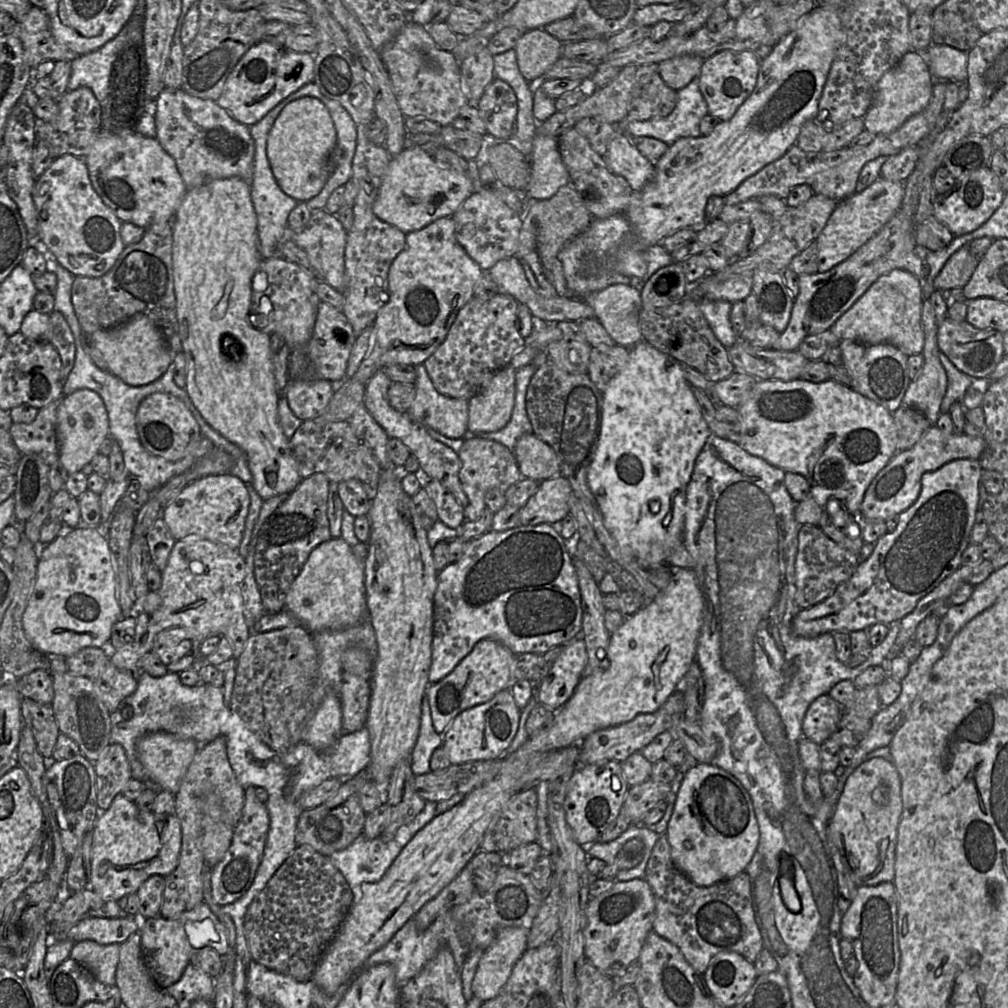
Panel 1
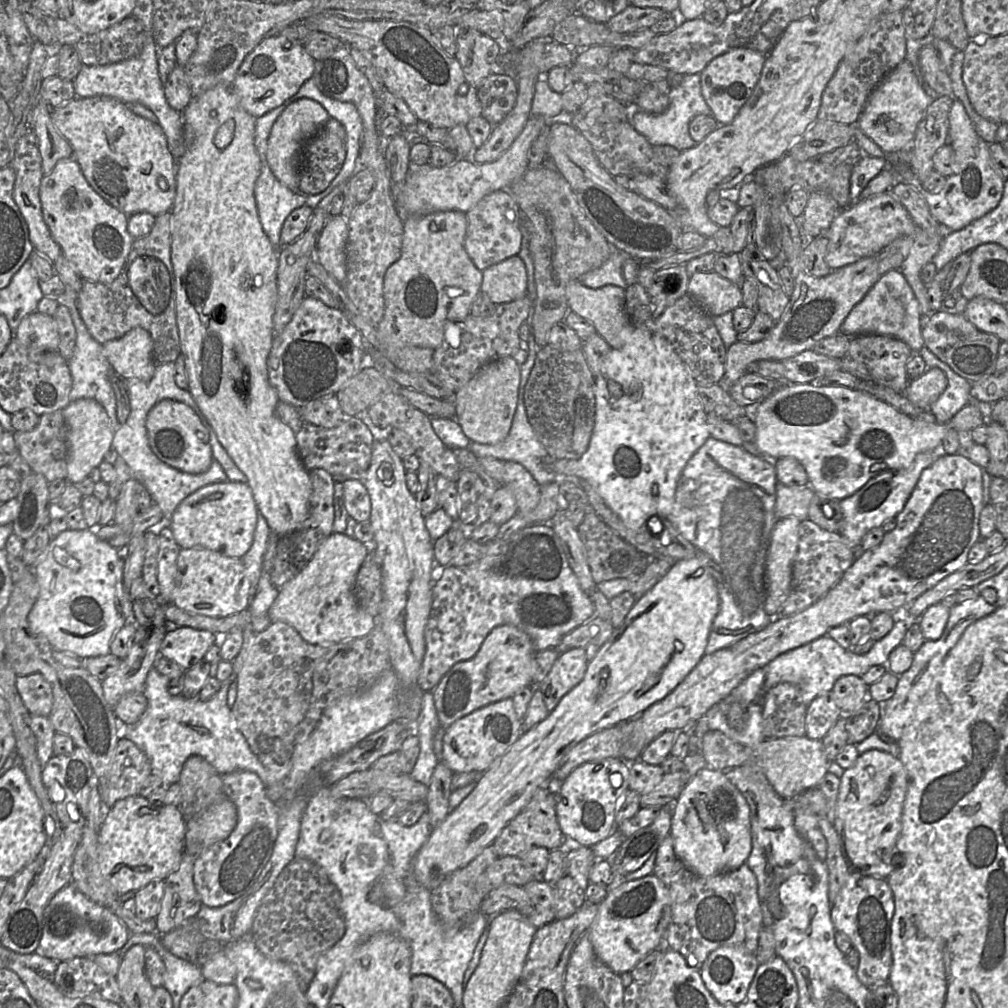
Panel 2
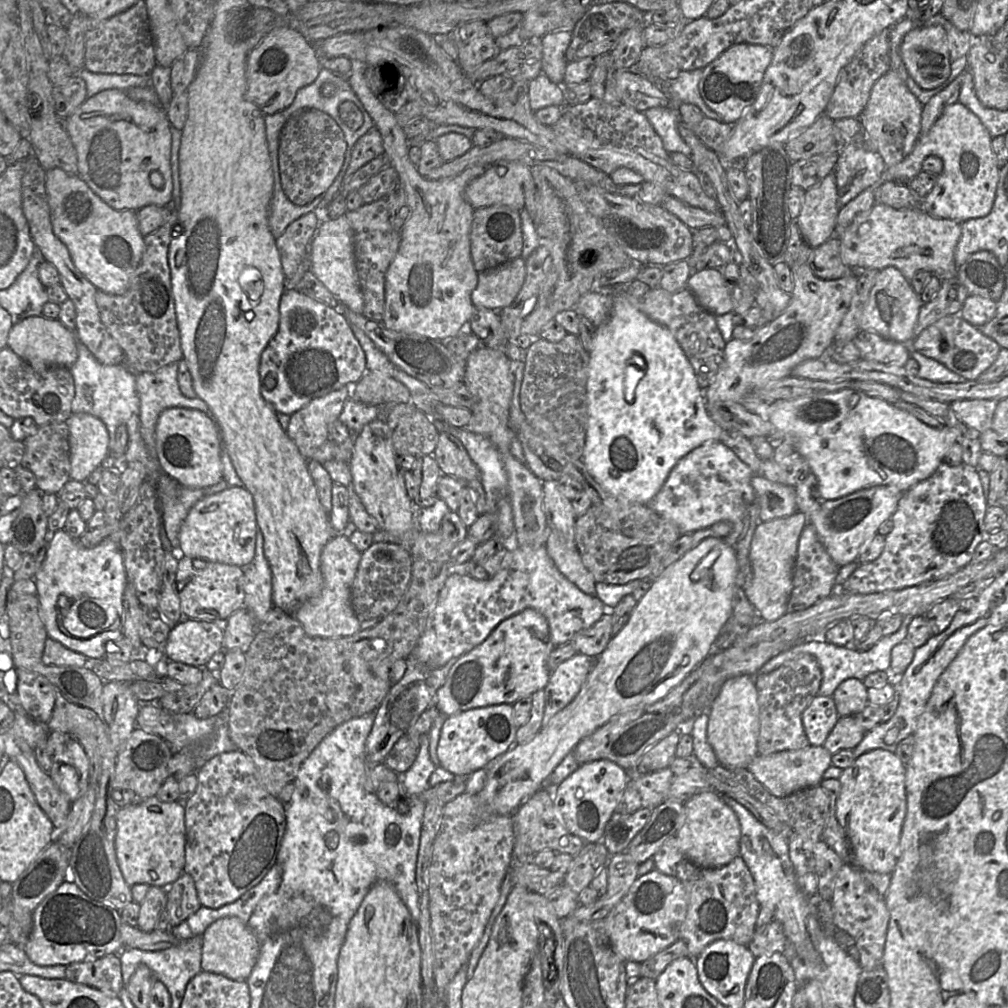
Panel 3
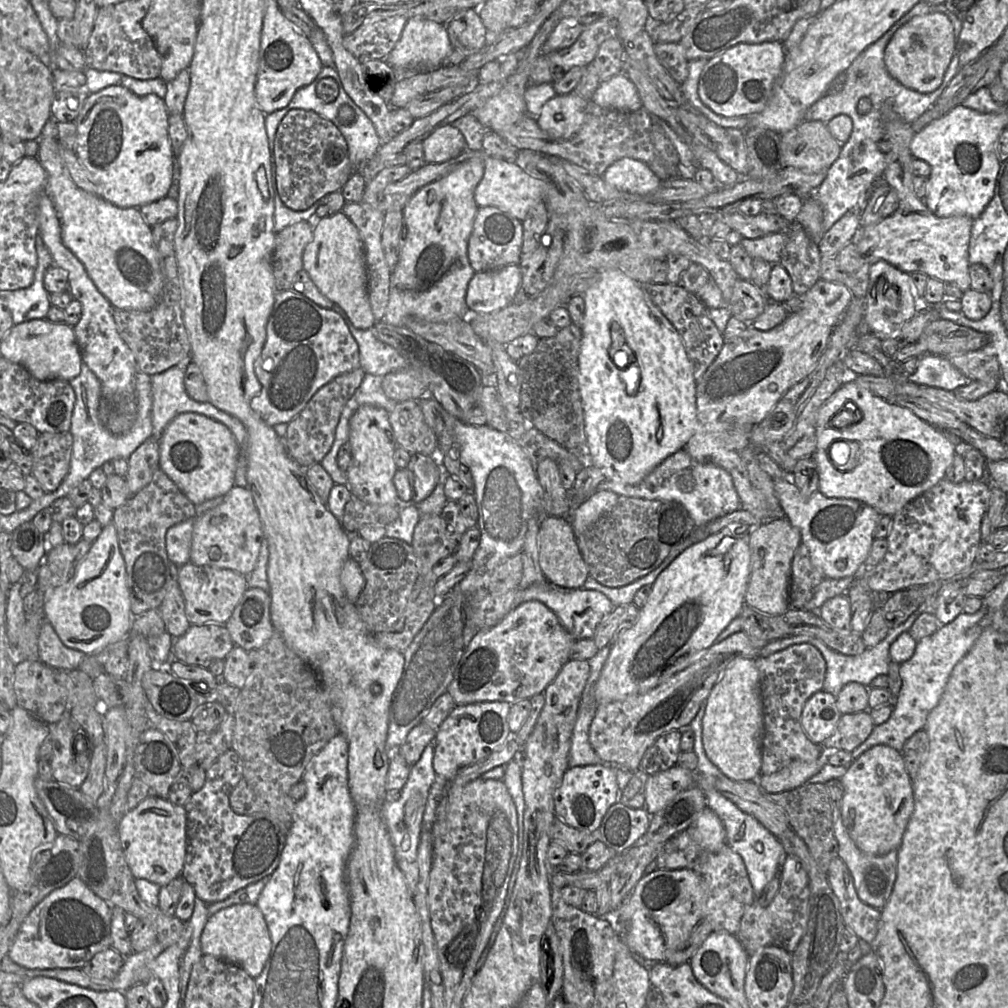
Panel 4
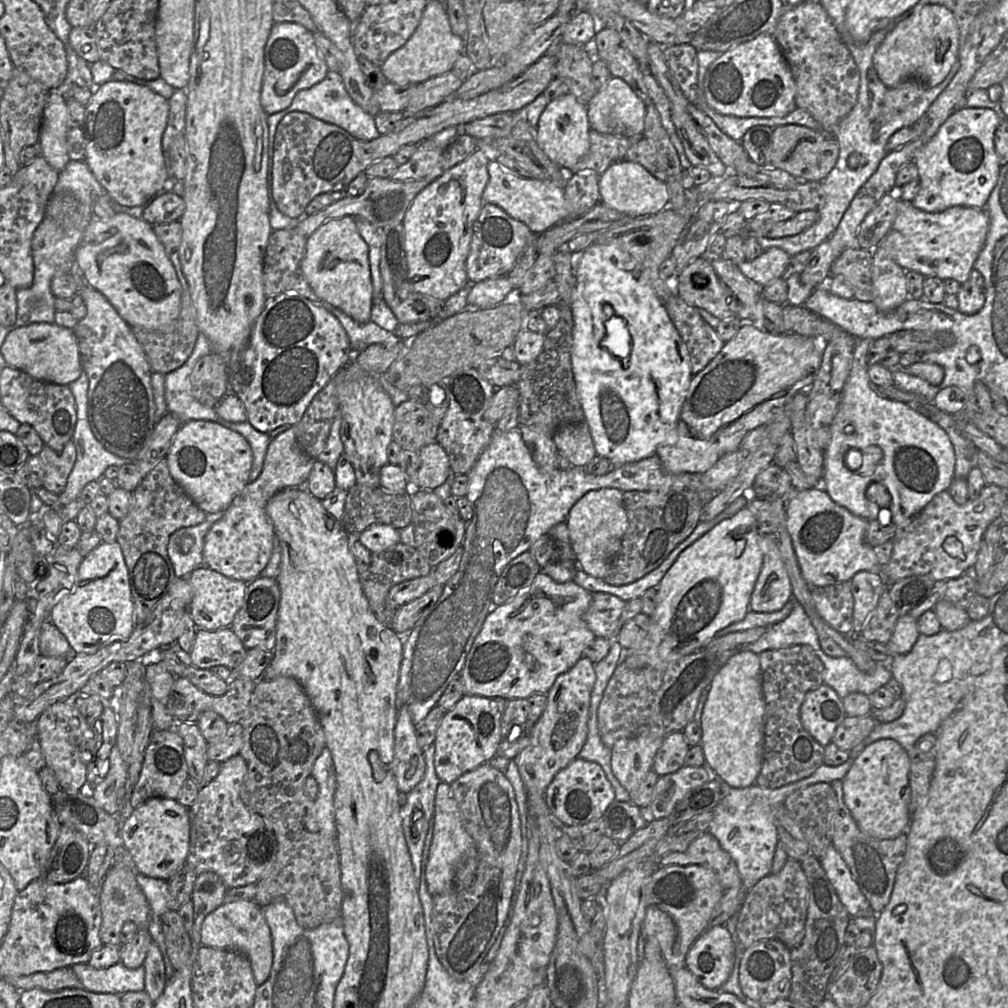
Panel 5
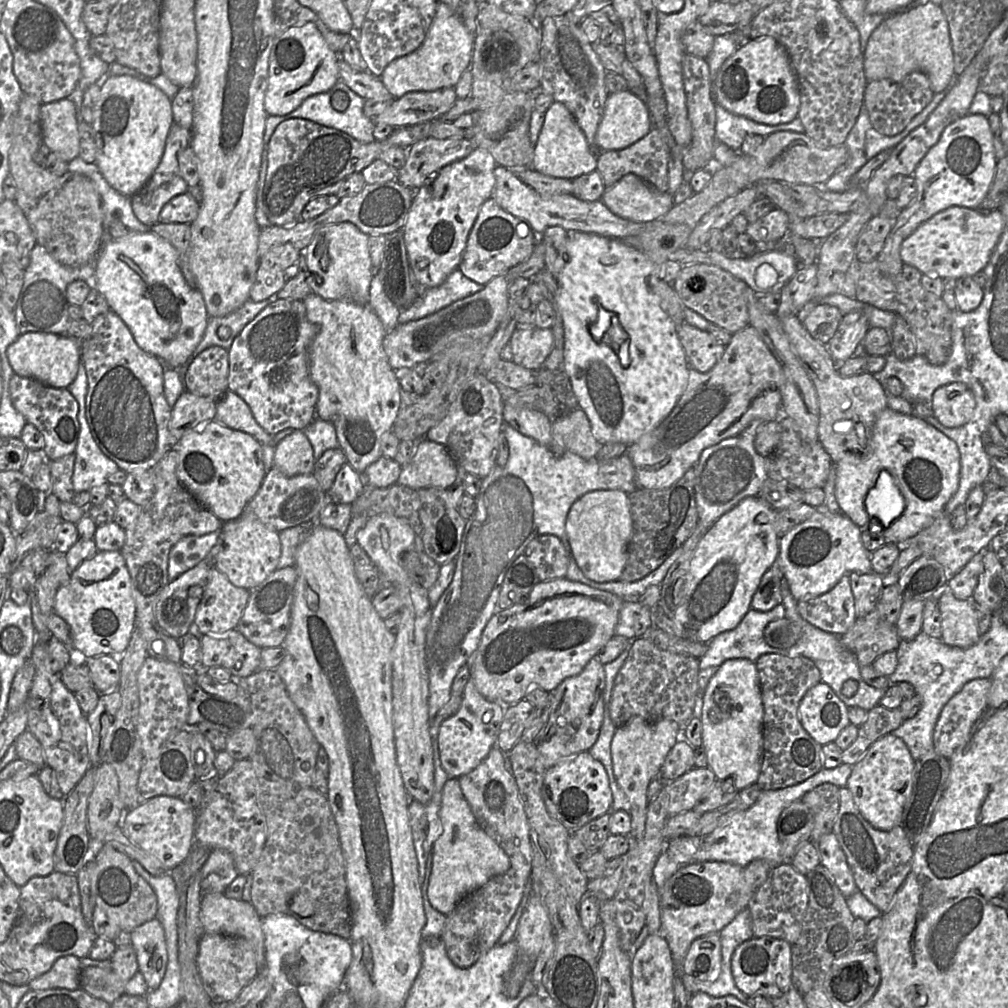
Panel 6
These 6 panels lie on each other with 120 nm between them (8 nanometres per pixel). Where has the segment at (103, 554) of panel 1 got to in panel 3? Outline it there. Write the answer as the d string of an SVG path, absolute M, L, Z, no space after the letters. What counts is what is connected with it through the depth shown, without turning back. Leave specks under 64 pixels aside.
M64 530L50 533L46 557L34 580L40 616L48 636L66 648L83 654L89 661L103 660L106 642L123 635L122 596L128 581L119 545L112 539L103 539L98 545L85 548Z

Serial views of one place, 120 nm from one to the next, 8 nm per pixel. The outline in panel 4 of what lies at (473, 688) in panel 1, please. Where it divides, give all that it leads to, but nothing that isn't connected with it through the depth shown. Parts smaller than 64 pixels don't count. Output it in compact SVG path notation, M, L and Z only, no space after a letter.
M537 600L524 602L495 626L476 632L446 691L456 705L483 701L513 704L522 699L530 699L544 692L570 660L575 640L545 604Z

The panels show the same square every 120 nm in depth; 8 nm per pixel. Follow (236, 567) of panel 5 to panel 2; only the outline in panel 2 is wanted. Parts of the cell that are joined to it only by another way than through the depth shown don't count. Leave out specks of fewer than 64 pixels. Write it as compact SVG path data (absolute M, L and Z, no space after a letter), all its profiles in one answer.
M226 480L203 486L184 498L169 521L176 543L182 549L206 548L241 558L253 542L258 510L247 483Z

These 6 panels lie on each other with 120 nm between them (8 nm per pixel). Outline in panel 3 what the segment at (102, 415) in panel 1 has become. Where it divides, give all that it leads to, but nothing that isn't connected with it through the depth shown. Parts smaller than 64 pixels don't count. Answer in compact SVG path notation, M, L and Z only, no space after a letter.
M84 412L72 413L65 423L69 428L70 478L86 482L90 473L101 466L110 453L108 430L99 418Z

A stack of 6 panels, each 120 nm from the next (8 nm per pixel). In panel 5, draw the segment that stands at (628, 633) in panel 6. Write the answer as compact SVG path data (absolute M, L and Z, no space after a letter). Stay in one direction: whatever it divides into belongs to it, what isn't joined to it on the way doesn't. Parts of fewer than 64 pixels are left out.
M592 593L592 603L584 614L584 620L596 637L616 640L625 606L624 600L612 594Z

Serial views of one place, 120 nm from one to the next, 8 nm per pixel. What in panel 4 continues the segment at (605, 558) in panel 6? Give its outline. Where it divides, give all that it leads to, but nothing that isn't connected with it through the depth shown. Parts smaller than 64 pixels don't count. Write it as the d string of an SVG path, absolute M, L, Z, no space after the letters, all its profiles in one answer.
M600 490L580 504L576 504L569 516L576 540L579 535L609 512L616 505L618 498L619 495L611 490Z

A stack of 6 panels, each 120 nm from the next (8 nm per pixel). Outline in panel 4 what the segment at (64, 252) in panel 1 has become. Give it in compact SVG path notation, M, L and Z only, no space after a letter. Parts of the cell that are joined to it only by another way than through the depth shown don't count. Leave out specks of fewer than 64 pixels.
M50 118L44 125L38 139L38 159L47 173L47 192L60 221L62 241L82 263L92 282L113 308L148 311L157 304L164 283L160 260L153 243L152 227L147 224L139 208L118 207L96 194L80 189L73 182L59 153L57 123Z

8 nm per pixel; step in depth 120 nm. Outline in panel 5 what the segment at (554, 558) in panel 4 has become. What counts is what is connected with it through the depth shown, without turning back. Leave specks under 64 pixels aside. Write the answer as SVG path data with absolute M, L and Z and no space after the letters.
M567 523L554 525L547 534L555 541L555 560L545 565L542 572L558 583L573 581L578 565Z

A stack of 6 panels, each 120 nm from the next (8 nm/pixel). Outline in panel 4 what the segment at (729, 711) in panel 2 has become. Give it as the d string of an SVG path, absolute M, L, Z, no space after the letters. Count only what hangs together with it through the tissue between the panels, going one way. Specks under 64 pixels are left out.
M933 599L925 600L918 609L912 613L907 620L901 625L890 629L886 637L873 647L867 648L864 652L859 655L844 655L837 651L834 651L827 647L820 639L808 634L794 635L786 638L781 638L769 642L760 652L759 657L767 657L776 652L782 651L787 647L795 644L808 643L816 647L826 662L826 674L823 683L824 691L831 693L833 696L837 697L841 689L849 682L858 682L865 686L870 686L872 680L881 674L888 674L889 664L890 664L890 646L897 639L897 637L910 629L914 621L918 616L926 611L929 611L933 607Z

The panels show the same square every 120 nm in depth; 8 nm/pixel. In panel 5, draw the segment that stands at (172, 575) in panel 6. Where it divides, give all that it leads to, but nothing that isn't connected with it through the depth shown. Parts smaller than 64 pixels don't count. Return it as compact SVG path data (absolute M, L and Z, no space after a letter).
M224 512L208 513L202 523L180 528L171 534L167 551L177 578L187 577L203 565L205 535L210 527L222 518Z

